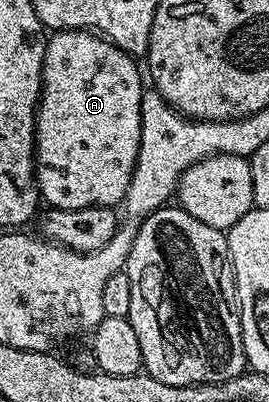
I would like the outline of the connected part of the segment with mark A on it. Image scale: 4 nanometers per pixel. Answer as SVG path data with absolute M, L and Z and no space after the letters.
M60 29L47 37L45 59L43 60L43 90L39 93L39 107L35 111L35 179L39 182L39 196L53 209L88 209L94 205L115 207L126 198L131 189L131 176L137 163L139 144L141 143L141 103L145 86L139 74L140 62L131 54L118 49L106 37L100 37L94 31L86 29Z

